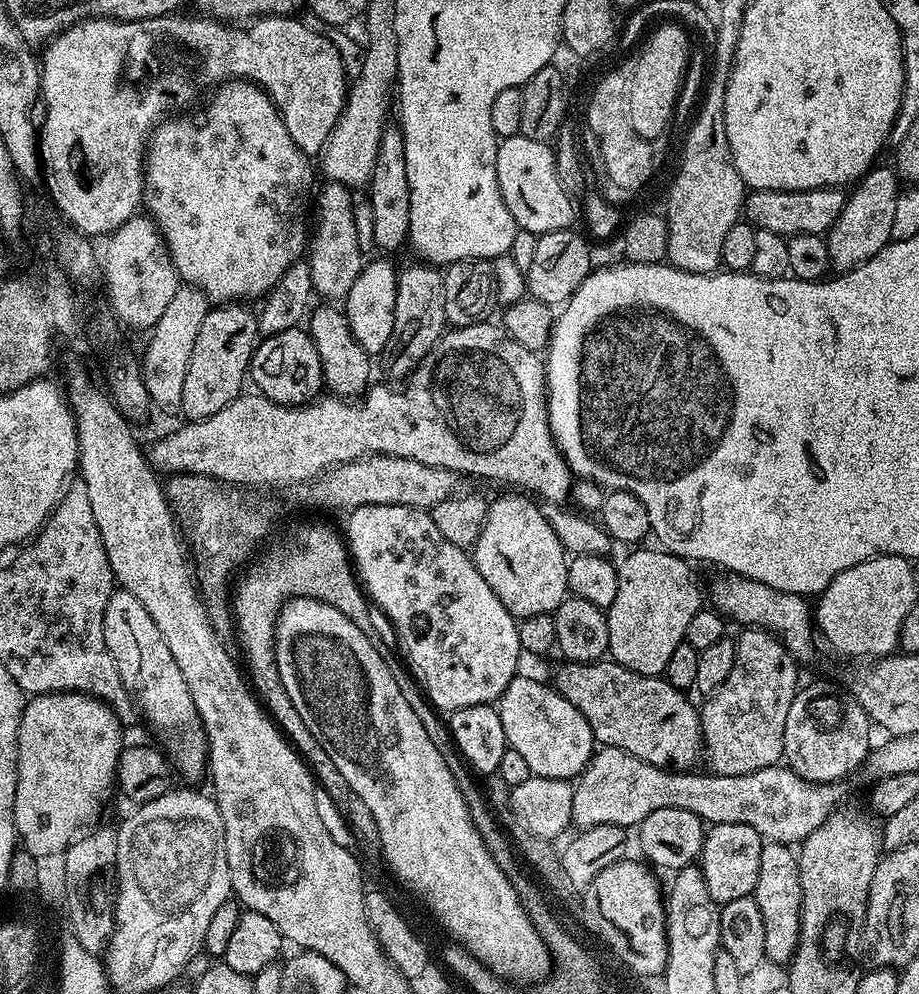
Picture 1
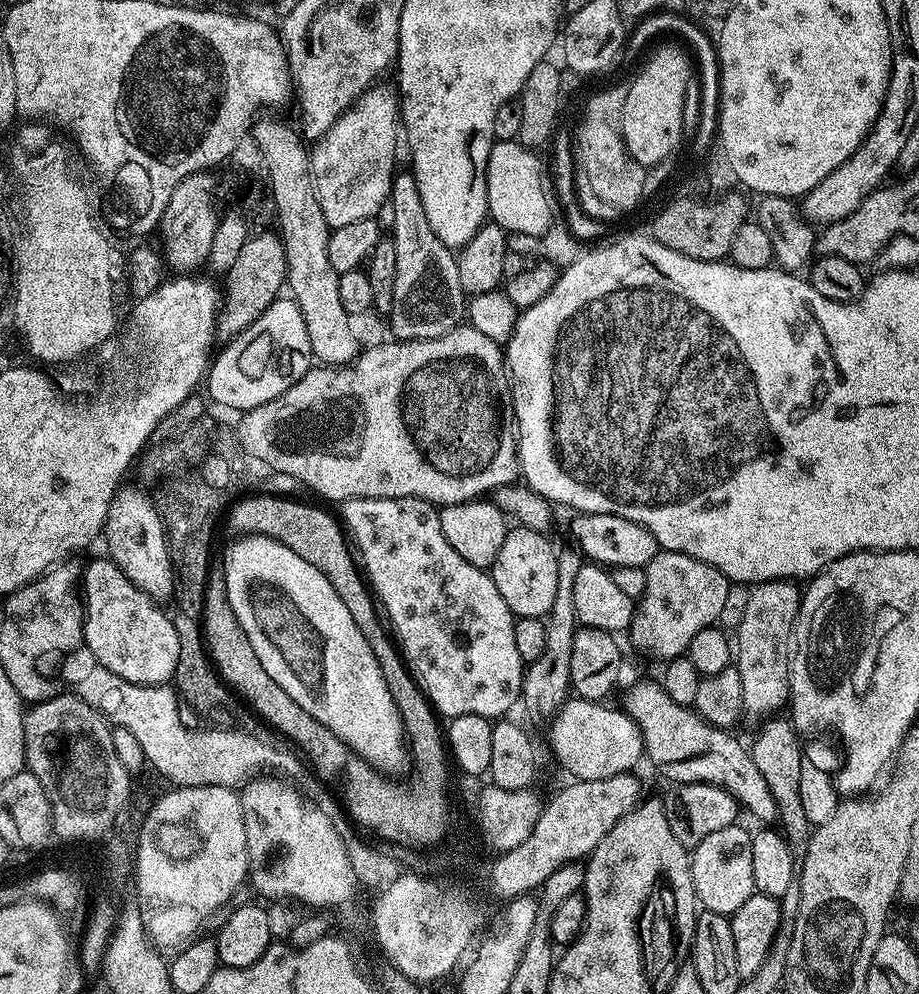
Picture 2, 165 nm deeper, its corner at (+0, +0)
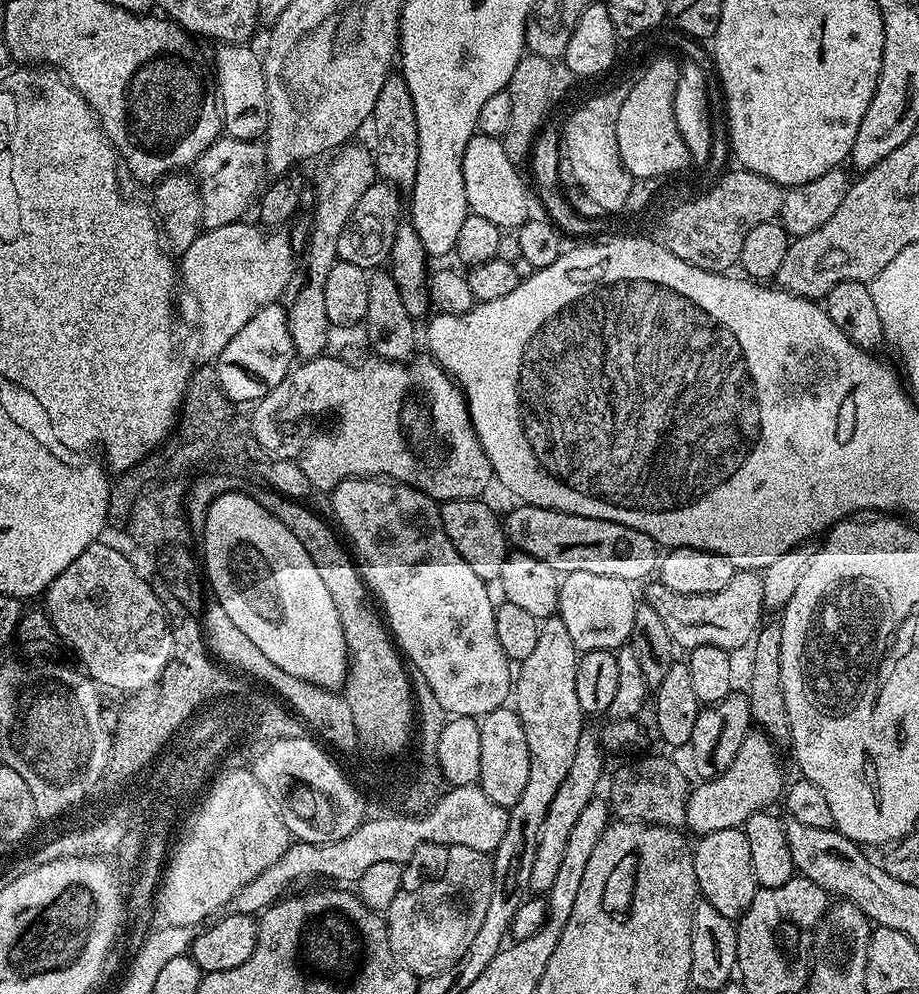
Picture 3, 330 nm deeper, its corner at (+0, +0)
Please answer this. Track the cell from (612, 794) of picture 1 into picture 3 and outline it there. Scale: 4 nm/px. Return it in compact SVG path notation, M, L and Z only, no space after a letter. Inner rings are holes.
M470 846L447 847L447 865L442 877L425 879L421 888L401 887L386 913L390 946L400 963L418 978L453 968L458 958L466 954L470 942L474 942L478 930L482 930L486 906L490 906L492 856L470 850Z

